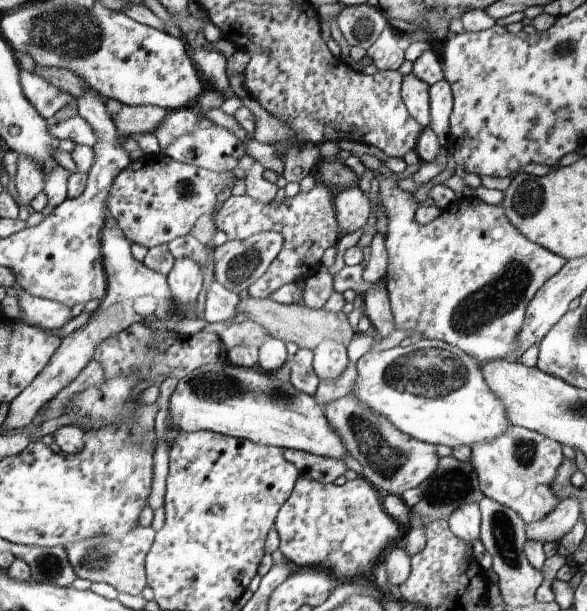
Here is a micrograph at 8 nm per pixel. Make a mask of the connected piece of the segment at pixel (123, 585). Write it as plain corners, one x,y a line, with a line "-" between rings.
138,525
130,533
124,535
122,541
107,537
92,537
65,545
68,561
77,577
92,582
109,583
119,593
141,595
147,586
147,555
154,545
157,531
152,527

